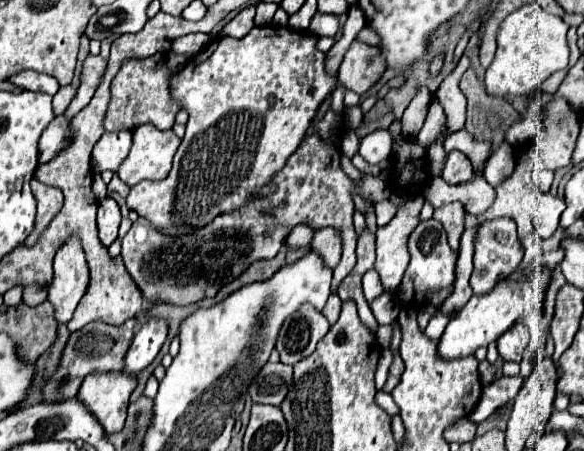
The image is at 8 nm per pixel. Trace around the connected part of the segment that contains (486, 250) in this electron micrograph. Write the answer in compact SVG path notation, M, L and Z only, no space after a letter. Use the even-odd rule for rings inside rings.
M495 219L487 221L477 227L477 239L475 239L475 261L473 261L473 275L471 275L471 287L475 295L485 295L497 285L499 281L507 279L513 271L517 271L519 261L523 259L523 247L517 237L517 227L511 219ZM507 237L507 243L501 243L499 239Z

